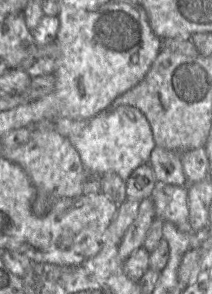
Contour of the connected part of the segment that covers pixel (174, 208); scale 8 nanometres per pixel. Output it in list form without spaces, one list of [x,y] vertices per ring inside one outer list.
[[[156,182],[151,198],[156,218],[172,222],[182,232],[193,233],[189,222],[188,185]]]

